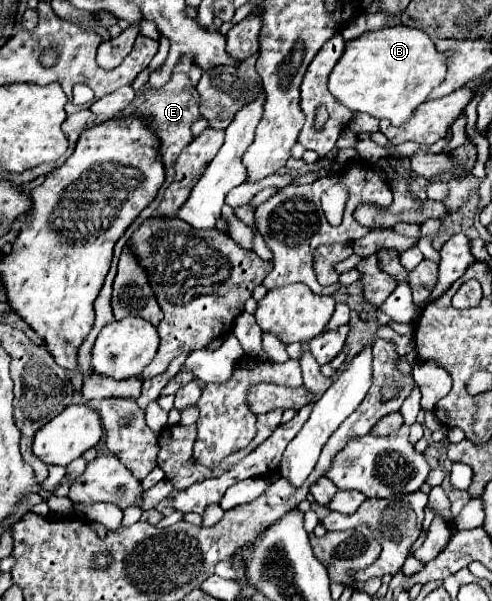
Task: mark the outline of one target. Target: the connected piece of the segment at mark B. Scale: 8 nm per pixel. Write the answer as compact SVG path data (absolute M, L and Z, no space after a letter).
M398 24L374 32L364 32L360 38L346 42L346 50L330 74L328 90L352 112L366 112L378 120L386 118L394 126L400 126L408 122L408 118L412 118L416 108L424 104L428 100L428 94L446 78L450 56L452 54L438 52L432 38L420 28L408 28L404 24Z

